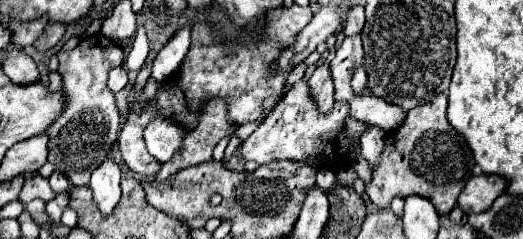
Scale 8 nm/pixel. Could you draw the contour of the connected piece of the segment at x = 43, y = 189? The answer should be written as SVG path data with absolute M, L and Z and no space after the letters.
M29 175L29 177L25 177L25 185L23 185L17 201L23 203L23 205L27 205L29 201L33 201L37 197L43 199L43 201L51 201L55 197L55 193L51 191L49 181L45 177L41 177L41 175Z

